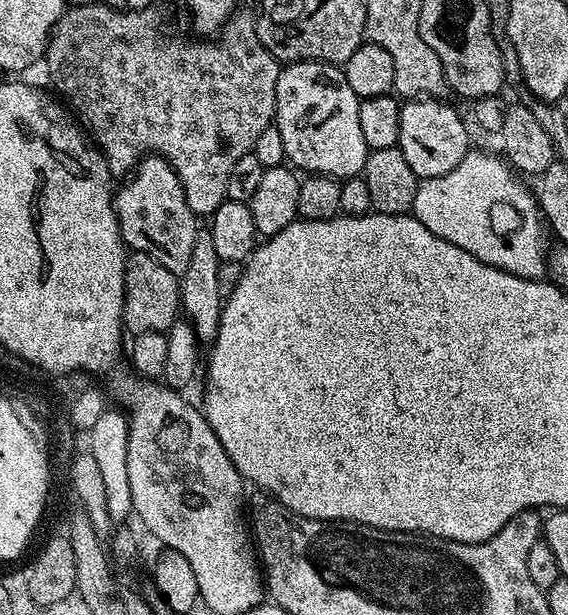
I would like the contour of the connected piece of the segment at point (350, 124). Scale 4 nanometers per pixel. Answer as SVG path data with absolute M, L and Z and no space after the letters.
M331 62L282 65L275 84L275 100L275 125L279 136L283 136L285 156L298 171L338 180L356 178L364 171L370 148L359 125L361 99L351 92L351 84L347 84L340 65Z

